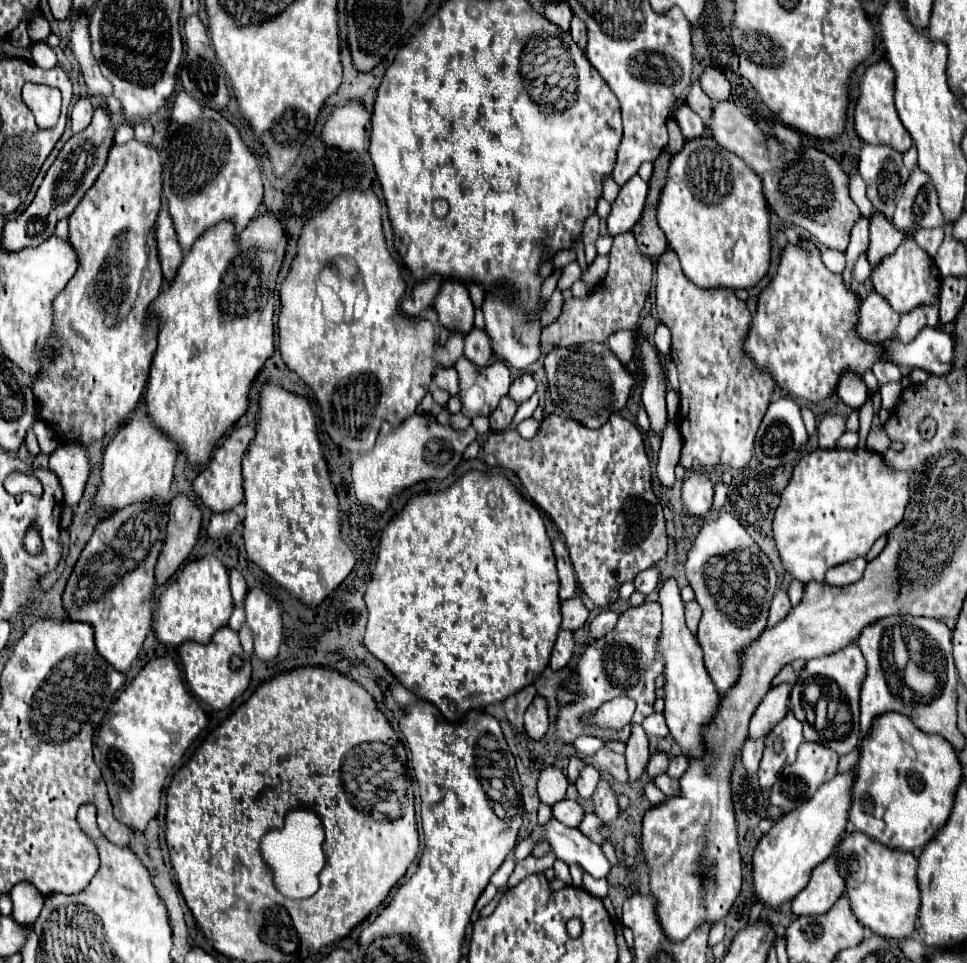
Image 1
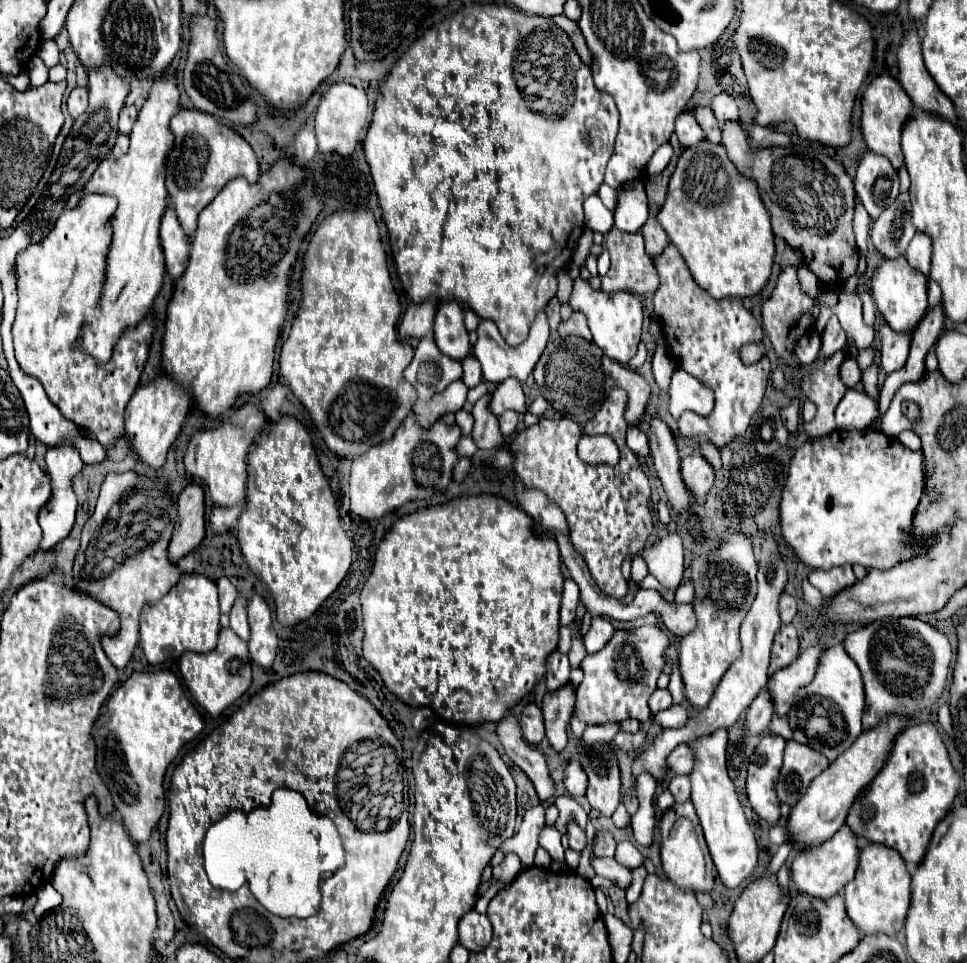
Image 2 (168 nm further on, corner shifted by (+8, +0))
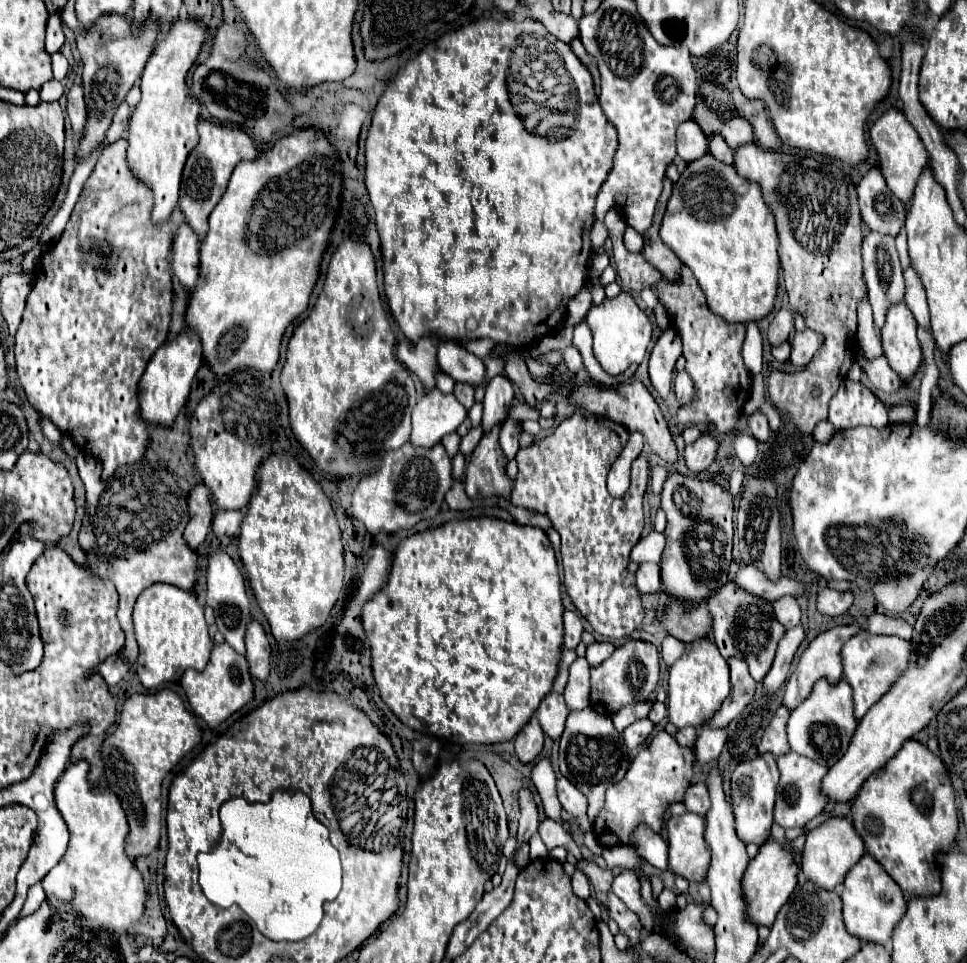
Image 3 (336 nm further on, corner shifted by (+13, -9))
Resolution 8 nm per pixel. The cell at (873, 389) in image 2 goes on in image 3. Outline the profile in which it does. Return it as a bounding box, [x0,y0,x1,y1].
[857,295,883,359]

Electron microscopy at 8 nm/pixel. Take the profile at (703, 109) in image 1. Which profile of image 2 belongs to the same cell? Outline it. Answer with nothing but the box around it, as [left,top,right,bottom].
[694,108,722,144]

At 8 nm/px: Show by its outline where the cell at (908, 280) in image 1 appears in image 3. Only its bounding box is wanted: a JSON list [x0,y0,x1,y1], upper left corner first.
[881,301,921,381]

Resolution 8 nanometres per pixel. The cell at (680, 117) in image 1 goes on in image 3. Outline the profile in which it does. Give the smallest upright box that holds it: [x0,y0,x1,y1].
[677,119,707,163]

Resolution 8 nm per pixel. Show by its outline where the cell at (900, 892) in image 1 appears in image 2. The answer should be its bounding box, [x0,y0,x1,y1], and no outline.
[844,844,910,936]

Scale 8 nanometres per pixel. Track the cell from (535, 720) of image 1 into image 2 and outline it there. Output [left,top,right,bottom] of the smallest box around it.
[520,702,544,746]

